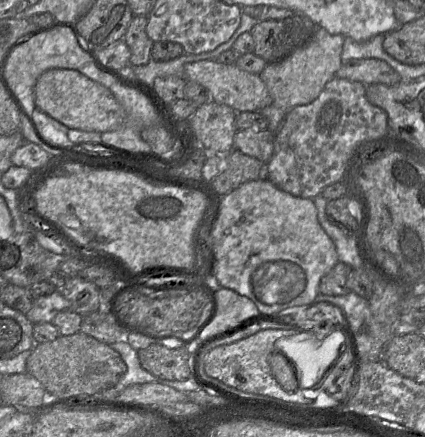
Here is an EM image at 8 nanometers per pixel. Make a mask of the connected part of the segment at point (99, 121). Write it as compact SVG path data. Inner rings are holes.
M50 69L37 80L35 107L68 129L104 133L125 126L126 112L110 89L90 80L77 70Z

